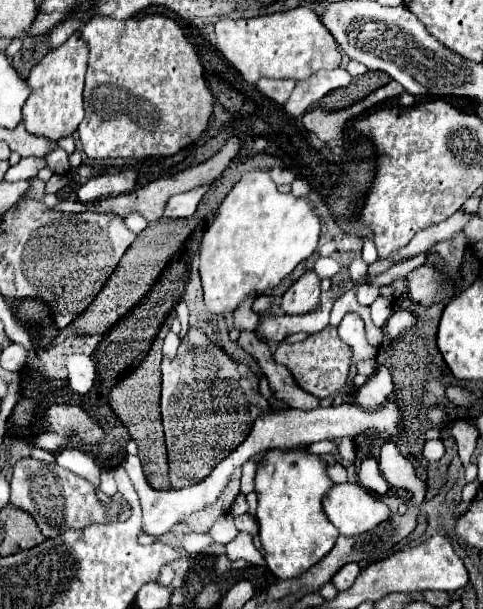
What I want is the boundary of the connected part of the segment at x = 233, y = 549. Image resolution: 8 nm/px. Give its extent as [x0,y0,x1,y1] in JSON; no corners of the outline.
[224,532,264,566]

